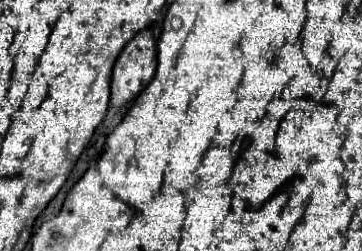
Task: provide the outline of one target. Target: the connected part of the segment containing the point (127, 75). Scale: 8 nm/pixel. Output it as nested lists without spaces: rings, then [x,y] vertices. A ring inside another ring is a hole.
[[[149,29],[141,31],[127,43],[113,67],[111,105],[123,107],[131,103],[153,79],[157,67],[157,45]]]

